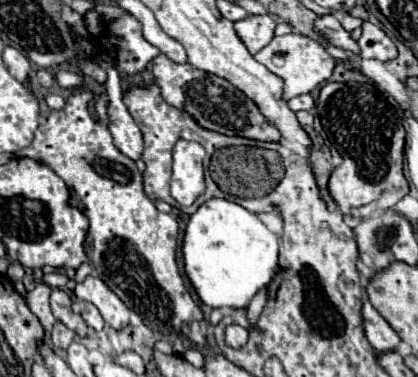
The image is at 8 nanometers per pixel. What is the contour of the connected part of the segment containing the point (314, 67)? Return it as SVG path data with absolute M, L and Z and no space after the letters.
M301 33L273 37L269 45L265 45L259 53L255 53L255 59L259 63L263 63L271 73L279 75L285 81L285 87L283 87L285 101L289 101L297 95L303 95L303 93L311 93L317 85L325 83L331 77L335 63L337 63L319 41L315 41L307 35L301 35Z

